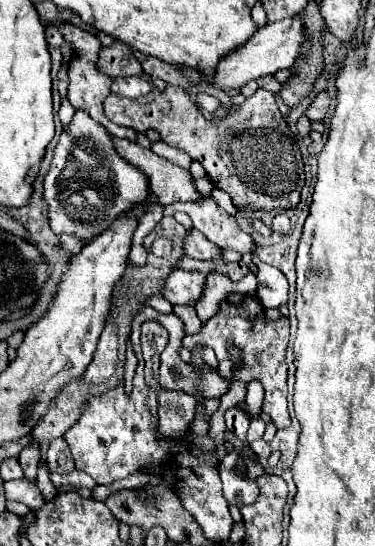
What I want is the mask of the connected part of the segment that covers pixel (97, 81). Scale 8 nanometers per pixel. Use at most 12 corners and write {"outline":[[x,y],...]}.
{"outline":[[54,22],[72,48],[67,98],[116,138],[136,132],[102,110],[112,78],[96,68],[100,40],[70,22]]}

